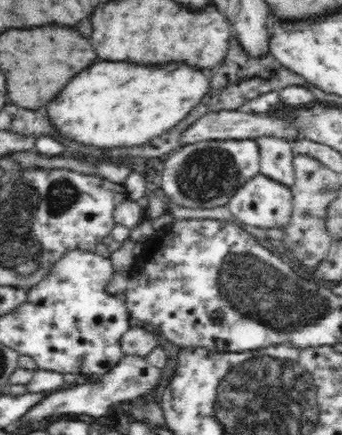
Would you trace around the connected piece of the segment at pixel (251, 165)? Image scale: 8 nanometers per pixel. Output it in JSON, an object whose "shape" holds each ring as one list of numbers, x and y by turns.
{"shape":[[207,139,187,143,164,161,165,169,161,176,160,196,163,201,161,216,173,215,177,208,215,208,227,206,231,195,242,185,260,174,260,150,255,139]]}

